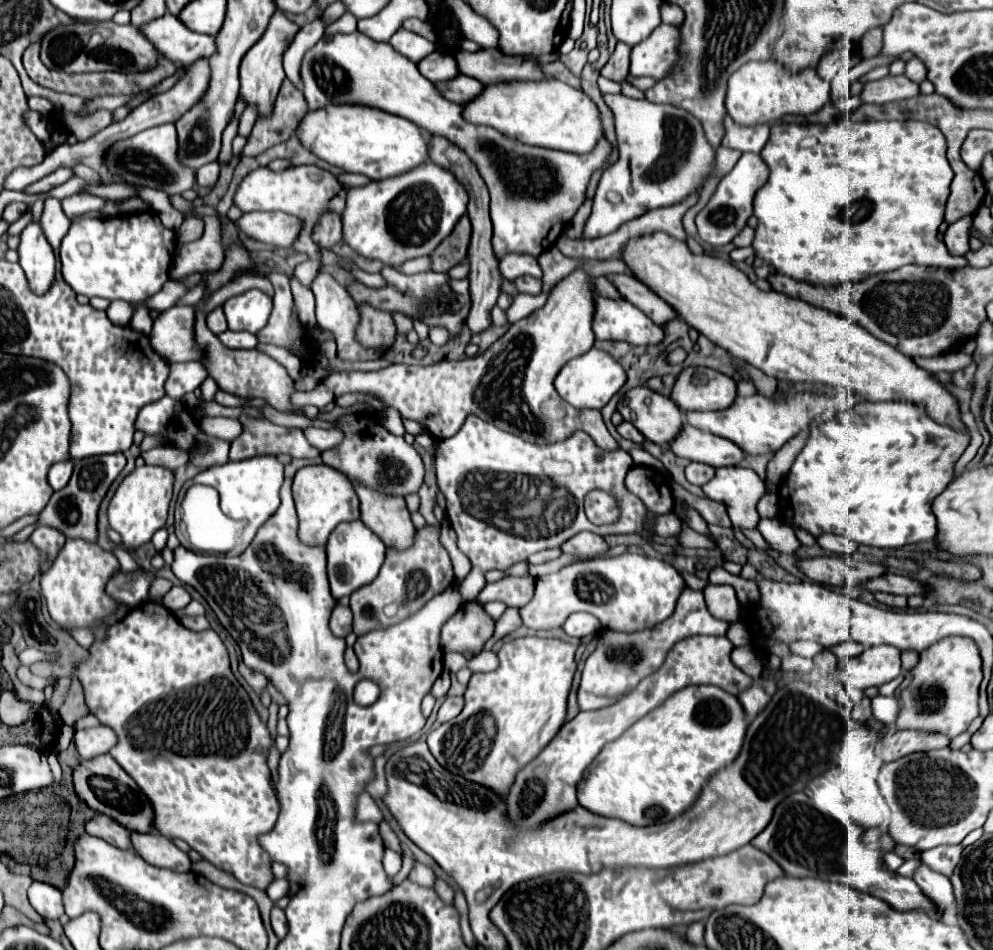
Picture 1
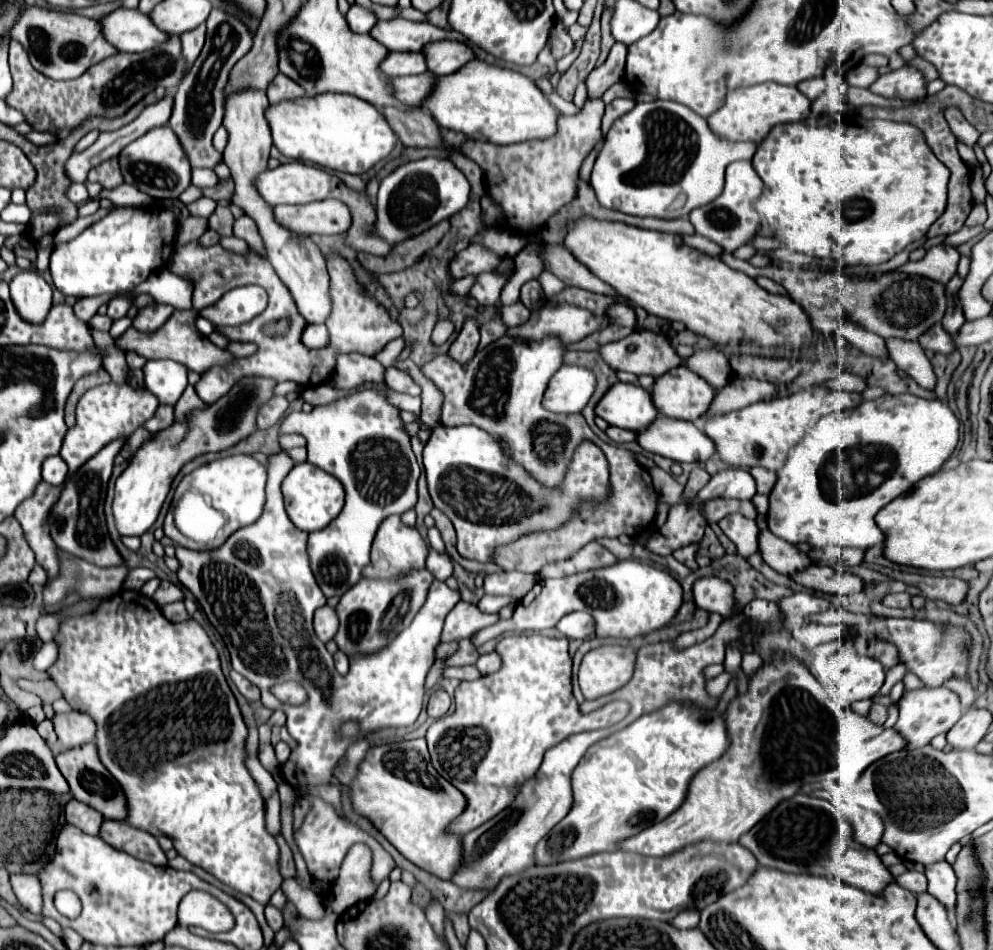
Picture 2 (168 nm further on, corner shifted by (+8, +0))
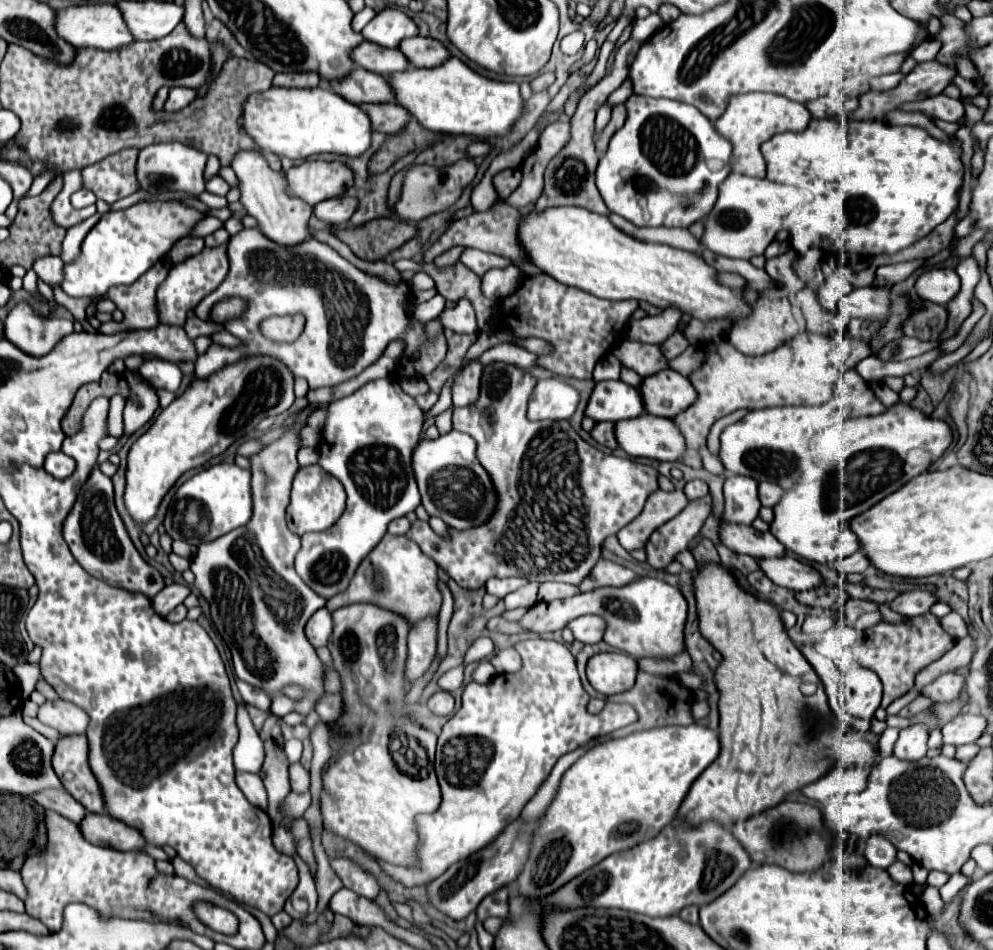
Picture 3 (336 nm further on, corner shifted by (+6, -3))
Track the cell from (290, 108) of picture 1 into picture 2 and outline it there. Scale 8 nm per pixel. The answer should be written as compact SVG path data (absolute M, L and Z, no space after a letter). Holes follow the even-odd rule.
M278 73L272 83L268 85L268 99L270 103L280 103L280 101L292 101L292 99L300 99L304 97L304 89L300 85L296 85L294 81L290 81L290 77L284 77L282 73Z

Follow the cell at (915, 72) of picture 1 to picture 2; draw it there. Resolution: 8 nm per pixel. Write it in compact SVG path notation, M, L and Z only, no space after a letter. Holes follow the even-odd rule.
M914 57L914 59L908 61L906 65L916 65L918 69L922 69L926 81L934 81L934 79L938 79L938 71L934 69L934 65L930 65L928 61L924 61L924 59L920 59L920 57Z

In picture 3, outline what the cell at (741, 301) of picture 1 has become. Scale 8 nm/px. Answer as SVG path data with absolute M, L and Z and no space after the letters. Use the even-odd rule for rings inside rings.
M546 208L546 212L532 210L524 216L522 226L518 226L518 244L522 244L522 250L526 258L540 268L544 274L552 276L554 280L580 288L592 296L604 298L604 300L648 300L656 306L676 306L682 312L688 312L692 318L698 320L714 320L714 318L730 318L732 322L746 318L752 312L752 306L742 302L744 290L726 288L716 282L716 270L708 266L698 254L676 250L672 246L664 244L646 244L640 240L634 240L620 232L610 220L602 214L586 212L586 208Z

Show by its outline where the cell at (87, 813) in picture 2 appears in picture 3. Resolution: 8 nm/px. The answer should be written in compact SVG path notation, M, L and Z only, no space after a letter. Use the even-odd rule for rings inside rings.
M64 788L60 790L42 790L36 792L32 798L36 804L40 804L42 808L54 810L58 814L62 814L64 818L72 820L72 822L80 822L86 816L86 808L82 808L82 804L78 804Z

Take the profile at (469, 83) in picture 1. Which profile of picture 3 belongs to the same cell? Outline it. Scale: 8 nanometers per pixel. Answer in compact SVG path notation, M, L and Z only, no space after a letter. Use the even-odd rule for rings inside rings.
M356 68L350 74L352 76L346 76L346 80L342 80L342 84L328 84L328 88L332 92L336 92L338 96L344 96L344 100L348 100L352 104L390 102L392 100L392 90L384 76L366 72L364 68Z

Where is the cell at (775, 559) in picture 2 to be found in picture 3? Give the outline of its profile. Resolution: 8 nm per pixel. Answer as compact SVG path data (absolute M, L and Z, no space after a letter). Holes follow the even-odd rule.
M720 520L720 542L738 554L748 554L754 558L774 558L784 556L784 546L770 534L758 532L752 526L740 526L734 522Z

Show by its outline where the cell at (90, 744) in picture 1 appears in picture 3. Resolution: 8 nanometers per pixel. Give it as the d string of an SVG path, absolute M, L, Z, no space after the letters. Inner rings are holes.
M46 700L38 710L38 720L46 726L56 728L62 736L84 734L88 728L88 714L66 700Z

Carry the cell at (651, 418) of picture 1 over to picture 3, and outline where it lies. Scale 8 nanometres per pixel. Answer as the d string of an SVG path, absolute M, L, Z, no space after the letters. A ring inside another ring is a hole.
M604 380L594 384L584 414L596 422L618 422L624 418L636 418L642 412L644 404L636 388L622 380Z

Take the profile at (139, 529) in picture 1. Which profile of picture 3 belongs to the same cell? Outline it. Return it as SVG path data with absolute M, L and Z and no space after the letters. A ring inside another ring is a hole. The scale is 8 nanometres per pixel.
M246 356L246 360L240 358L238 362L228 364L222 370L216 370L208 378L192 378L188 388L178 398L174 398L174 402L168 408L164 408L158 414L154 424L132 444L128 452L124 500L130 516L138 524L146 524L150 518L154 518L164 494L174 486L174 482L186 470L198 468L210 458L222 454L232 442L252 432L260 420L268 416L278 416L286 412L292 404L294 404L294 374L286 368L286 364L270 356Z

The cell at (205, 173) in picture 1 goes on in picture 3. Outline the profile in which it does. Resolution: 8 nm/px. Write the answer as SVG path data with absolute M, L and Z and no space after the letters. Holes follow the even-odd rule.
M214 176L212 180L208 180L208 182L206 182L206 190L208 190L210 194L226 196L226 194L228 194L228 190L230 190L230 186L228 186L228 184L226 184L226 180L222 180L220 176Z

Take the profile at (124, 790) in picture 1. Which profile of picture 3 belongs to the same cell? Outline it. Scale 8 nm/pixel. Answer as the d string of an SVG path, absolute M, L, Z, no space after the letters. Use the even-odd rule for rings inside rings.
M84 734L58 738L52 754L52 768L62 786L88 812L104 812L100 784L88 766L88 740Z

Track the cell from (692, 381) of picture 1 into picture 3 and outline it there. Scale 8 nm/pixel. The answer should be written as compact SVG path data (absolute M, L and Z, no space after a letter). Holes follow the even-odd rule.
M674 370L642 378L642 388L638 388L638 392L642 392L646 412L664 418L674 418L696 400L696 390L690 380Z

